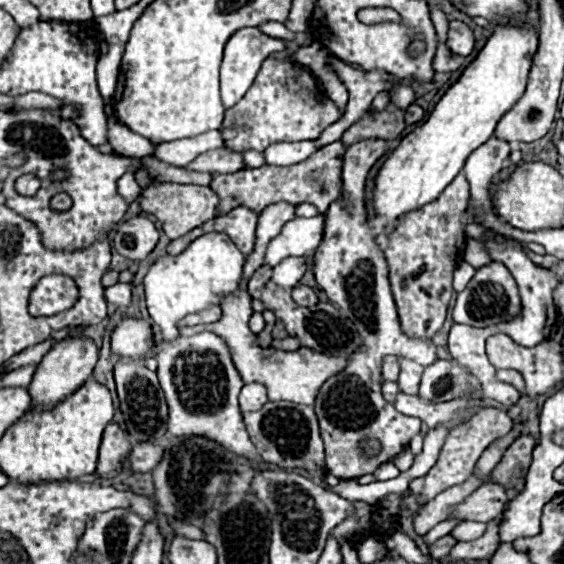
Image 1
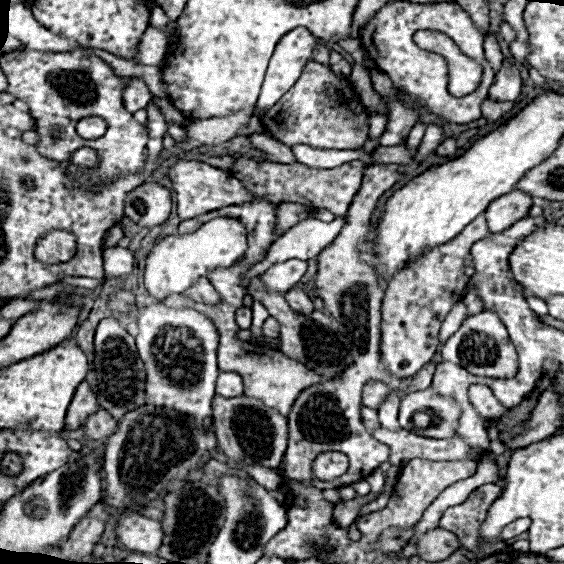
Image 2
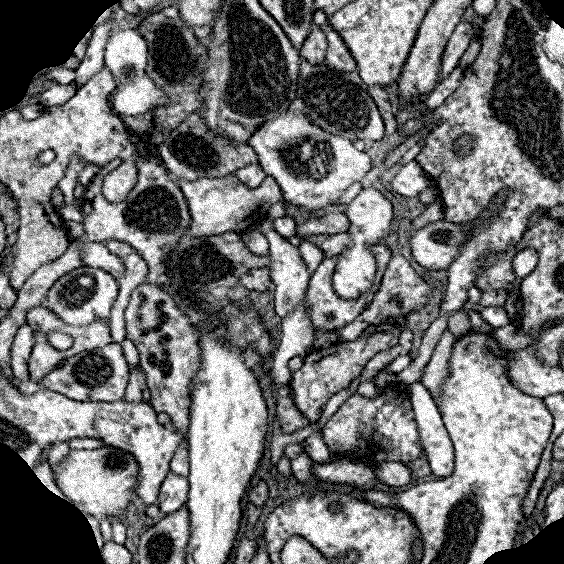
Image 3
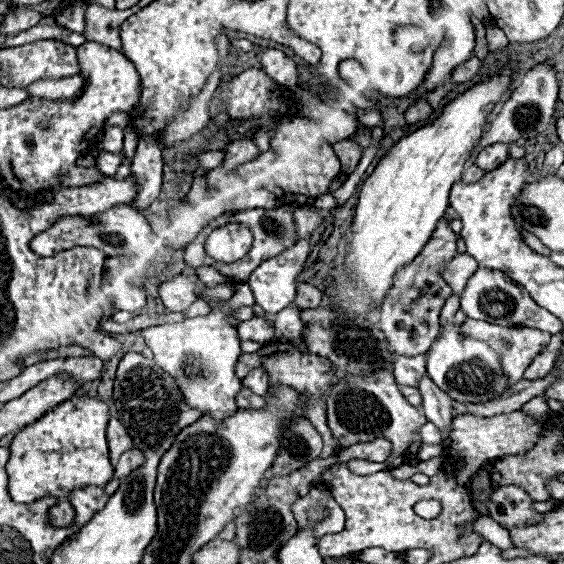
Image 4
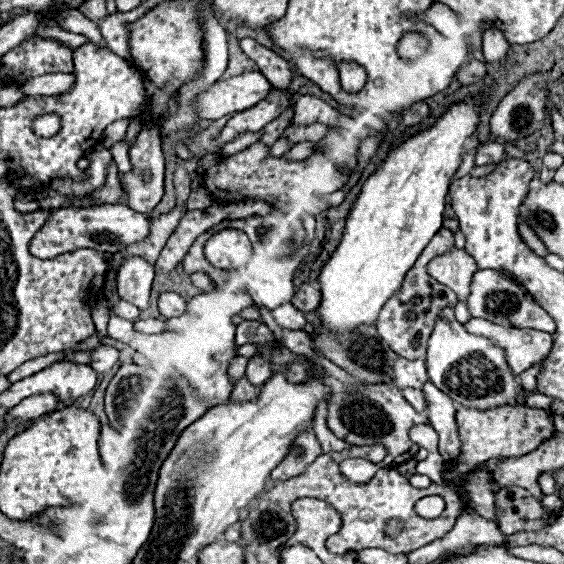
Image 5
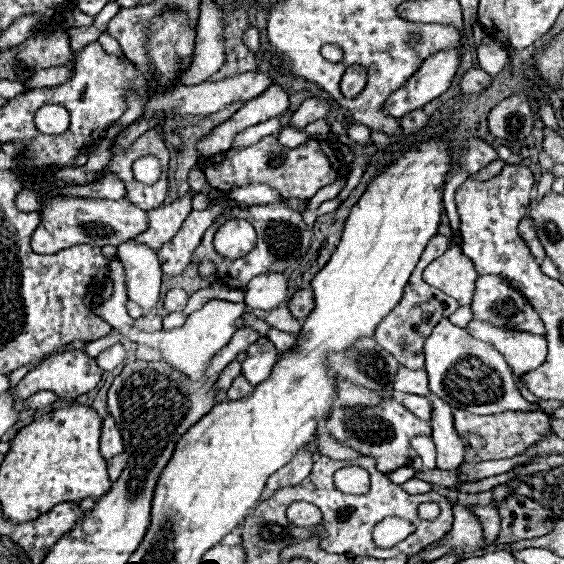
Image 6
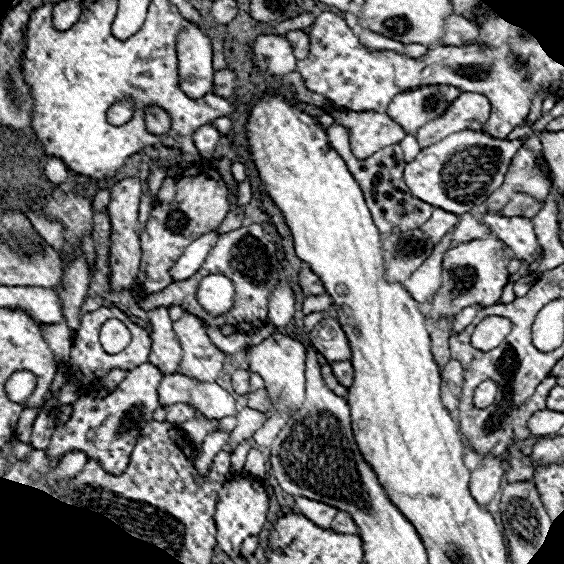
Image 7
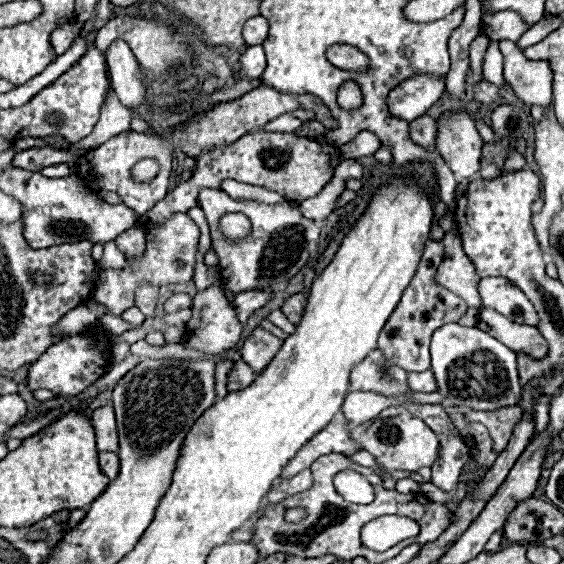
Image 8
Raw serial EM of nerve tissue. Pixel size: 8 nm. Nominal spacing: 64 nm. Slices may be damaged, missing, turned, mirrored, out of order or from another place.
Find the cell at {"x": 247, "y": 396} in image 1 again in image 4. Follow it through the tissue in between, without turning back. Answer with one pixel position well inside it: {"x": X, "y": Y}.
{"x": 259, "y": 381}

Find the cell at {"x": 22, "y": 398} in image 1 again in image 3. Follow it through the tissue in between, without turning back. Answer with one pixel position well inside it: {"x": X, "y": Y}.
{"x": 455, "y": 47}

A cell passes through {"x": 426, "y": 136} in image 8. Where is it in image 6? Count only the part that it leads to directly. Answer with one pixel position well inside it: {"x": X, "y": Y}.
{"x": 414, "y": 122}

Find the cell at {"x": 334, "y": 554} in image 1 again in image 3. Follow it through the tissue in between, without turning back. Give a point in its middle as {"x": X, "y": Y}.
{"x": 91, "y": 63}

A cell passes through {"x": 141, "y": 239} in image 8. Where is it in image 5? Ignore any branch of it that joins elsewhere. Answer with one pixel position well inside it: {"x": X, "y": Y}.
{"x": 135, "y": 274}

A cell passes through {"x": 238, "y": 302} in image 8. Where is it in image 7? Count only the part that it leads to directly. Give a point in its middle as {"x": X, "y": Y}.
{"x": 282, "y": 304}

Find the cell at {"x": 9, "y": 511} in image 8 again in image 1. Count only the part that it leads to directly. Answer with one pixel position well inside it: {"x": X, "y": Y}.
{"x": 62, "y": 444}

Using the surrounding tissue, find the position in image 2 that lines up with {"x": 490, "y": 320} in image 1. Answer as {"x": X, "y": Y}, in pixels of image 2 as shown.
{"x": 477, "y": 365}

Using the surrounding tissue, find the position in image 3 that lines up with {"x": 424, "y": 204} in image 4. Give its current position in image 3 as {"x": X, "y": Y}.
{"x": 205, "y": 417}

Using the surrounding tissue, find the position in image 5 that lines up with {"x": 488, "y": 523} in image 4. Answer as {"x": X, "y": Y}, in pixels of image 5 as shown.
{"x": 487, "y": 522}

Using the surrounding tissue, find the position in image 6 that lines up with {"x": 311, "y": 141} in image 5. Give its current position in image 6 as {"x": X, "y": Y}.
{"x": 314, "y": 136}

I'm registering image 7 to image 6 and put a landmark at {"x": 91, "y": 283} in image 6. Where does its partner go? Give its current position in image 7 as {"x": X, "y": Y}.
{"x": 179, "y": 443}

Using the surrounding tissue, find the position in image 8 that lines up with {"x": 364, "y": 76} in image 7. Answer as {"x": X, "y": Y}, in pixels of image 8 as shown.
{"x": 499, "y": 239}

